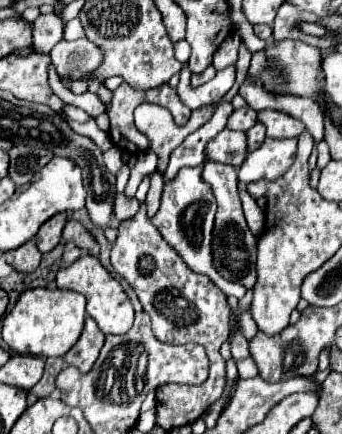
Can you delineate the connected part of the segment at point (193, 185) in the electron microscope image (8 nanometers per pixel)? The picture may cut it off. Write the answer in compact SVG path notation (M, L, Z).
M203 165L185 167L185 169L179 169L173 181L165 181L163 195L161 195L161 207L153 217L153 225L161 231L165 241L177 249L177 253L195 273L207 275L227 297L233 295L241 299L247 293L247 289L243 285L223 279L211 263L211 231L213 231L213 217L215 217L217 201L211 193L211 185L203 181L201 171L203 171Z

